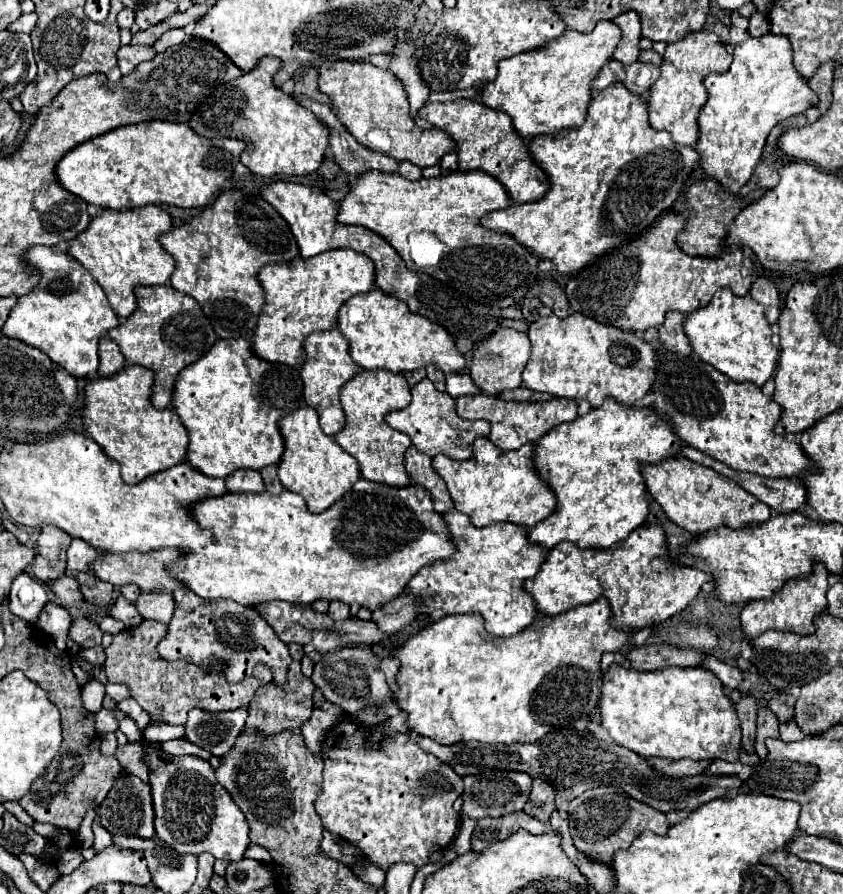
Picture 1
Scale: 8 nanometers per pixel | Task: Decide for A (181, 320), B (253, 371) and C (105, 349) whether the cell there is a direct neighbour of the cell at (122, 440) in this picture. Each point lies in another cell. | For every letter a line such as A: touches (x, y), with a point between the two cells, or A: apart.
A: touches (152, 386)
B: touches (186, 429)
C: touches (112, 374)

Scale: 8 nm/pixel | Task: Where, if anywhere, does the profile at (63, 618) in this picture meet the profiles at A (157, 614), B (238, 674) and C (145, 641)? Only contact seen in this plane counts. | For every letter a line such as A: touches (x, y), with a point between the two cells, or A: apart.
A: apart
B: apart
C: apart

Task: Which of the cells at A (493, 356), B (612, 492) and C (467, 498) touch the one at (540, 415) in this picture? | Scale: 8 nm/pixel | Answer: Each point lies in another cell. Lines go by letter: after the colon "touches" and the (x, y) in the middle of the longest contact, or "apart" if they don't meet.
A: touches (488, 394)
B: touches (556, 426)
C: touches (511, 449)

